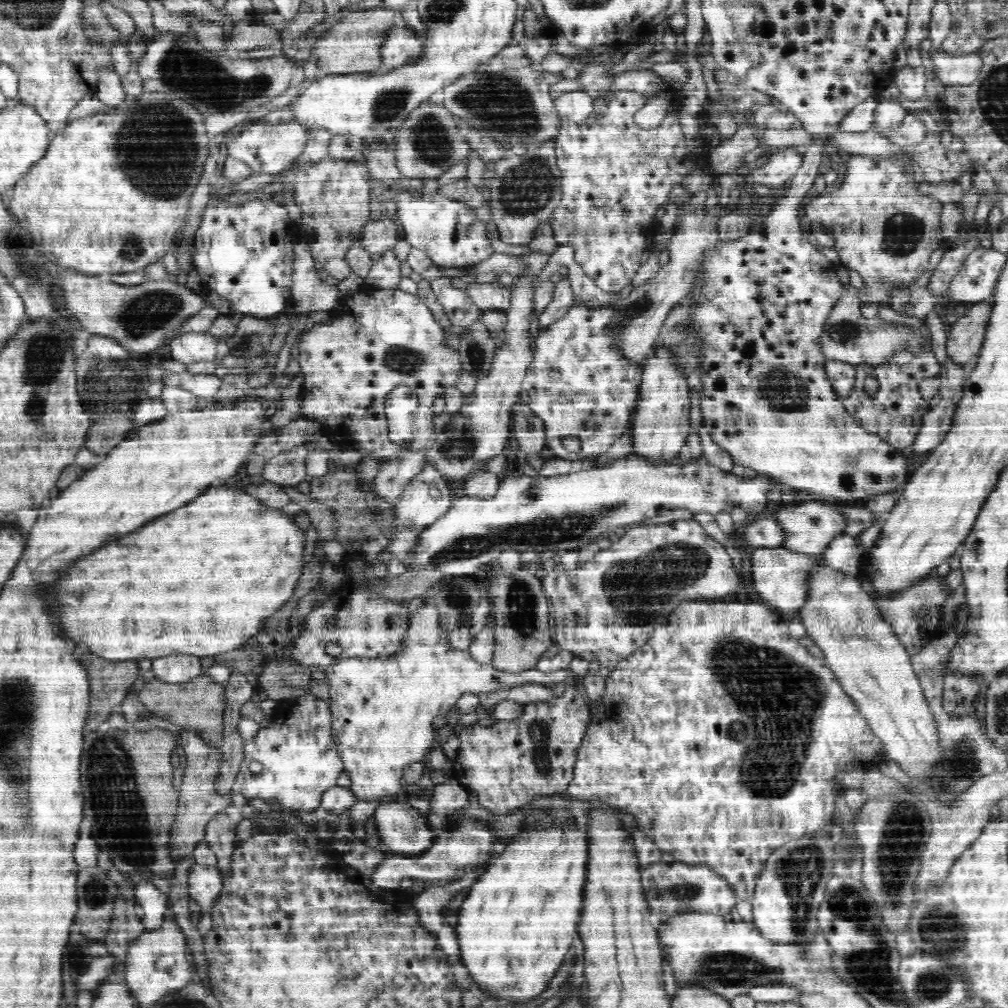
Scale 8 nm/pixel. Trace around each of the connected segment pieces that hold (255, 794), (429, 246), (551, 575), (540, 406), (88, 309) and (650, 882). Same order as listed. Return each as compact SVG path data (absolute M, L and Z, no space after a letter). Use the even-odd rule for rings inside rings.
M311 693L304 696L282 699L278 702L272 722L259 730L252 739L243 741L244 760L239 766L234 784L234 792L243 794L247 800L262 798L267 804L278 804L290 809L314 812L321 806L322 795L337 786L338 776L342 774L343 760L337 751L337 736L334 732L332 711L328 701L320 700ZM260 762L262 771L259 774L250 772L250 764Z
M401 192L398 196L399 221L404 229L405 240L413 248L423 250L440 268L457 272L459 267L470 267L492 256L492 238L488 222L480 220L474 207L452 199L440 192L434 195L411 196Z
M674 520L668 524L634 526L612 544L612 548L600 548L592 558L580 564L573 573L548 571L544 580L546 596L552 600L554 610L553 638L561 650L567 650L587 662L599 662L610 674L643 648L657 625L662 625L682 600L719 600L741 592L740 577L728 549L709 536L695 520Z
M580 303L573 305L564 316L555 320L533 342L533 359L526 369L522 390L524 400L528 398L528 406L536 416L542 418L547 436L547 447L550 446L558 458L564 460L586 460L592 456L600 456L611 448L624 433L630 429L630 418L638 400L638 388L641 385L642 363L626 362L618 359L608 348L608 339L604 336L604 324L612 317L612 305L590 305ZM567 436L575 436L582 440L582 450L572 454L562 445Z
M66 274L63 288L66 290L64 312L78 320L81 330L90 337L111 337L125 349L149 352L165 343L170 333L180 331L183 324L206 306L200 292L170 279L151 280L142 284L125 286L114 282L102 282L98 276Z
M650 864L640 872L642 880L641 894L648 902L649 910L654 922L664 920L668 916L672 916L674 912L682 912L685 909L698 910L698 912L712 912L712 914L720 914L726 916L736 904L736 892L734 888L728 884L728 880L724 876L720 876L720 872L714 872L710 866L706 864Z

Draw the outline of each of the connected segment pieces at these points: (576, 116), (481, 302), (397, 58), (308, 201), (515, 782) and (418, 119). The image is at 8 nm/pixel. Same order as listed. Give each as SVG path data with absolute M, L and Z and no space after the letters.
M576 90L560 93L554 100L558 116L564 120L564 124L578 126L581 125L593 111L593 98L584 91Z
M473 282L468 283L465 291L483 312L486 310L507 312L512 304L512 288L503 287L501 284Z
M404 25L396 26L388 35L388 44L384 44L382 50L383 69L393 69L416 64L427 48L424 42L416 36L416 32Z
M330 159L319 161L308 172L298 170L276 178L274 182L286 182L296 192L296 202L302 208L302 224L310 237L311 255L319 269L336 279L345 279L351 272L347 254L363 233L366 223L371 220L372 192L371 179L364 167Z
M588 674L584 678L584 690L588 704L582 699L582 694L573 686L566 686L559 697L541 703L525 703L526 714L513 721L496 721L490 726L466 723L466 728L460 733L461 747L454 761L453 780L462 787L475 790L480 806L491 814L512 813L514 808L520 809L536 797L542 795L564 794L571 784L577 750L591 723L591 708L601 711L606 692L605 679L600 674Z
M422 104L406 120L397 136L396 163L406 183L410 179L438 179L454 164L470 156L470 148L456 130L456 118L434 104Z

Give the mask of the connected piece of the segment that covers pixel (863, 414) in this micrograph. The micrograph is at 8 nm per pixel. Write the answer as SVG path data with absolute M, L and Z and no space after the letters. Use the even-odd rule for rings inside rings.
M908 351L899 352L888 364L871 369L866 365L856 366L856 388L854 392L844 400L844 406L848 408L848 412L852 412L852 416L856 416L860 420L860 424L864 424L864 428L868 428L868 432L876 434L882 438L882 441L894 446L894 449L903 450L906 446L912 444L920 424L922 424L922 416L928 412L928 402L922 400L920 392L918 392L918 382L924 378L933 378L940 372L941 365L934 357L934 353L924 351L920 355L908 354ZM874 376L878 380L878 390L874 394L866 392L866 378Z

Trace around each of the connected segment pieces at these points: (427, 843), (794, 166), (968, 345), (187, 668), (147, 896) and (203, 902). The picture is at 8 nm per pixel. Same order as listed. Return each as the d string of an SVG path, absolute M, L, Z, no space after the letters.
M387 801L376 805L375 821L382 846L408 858L422 856L436 842L436 832L426 815L409 801Z
M784 147L780 150L774 150L766 164L752 168L750 178L753 183L764 184L769 190L780 190L778 186L785 184L790 180L802 164L802 156L795 147Z
M990 300L974 303L963 318L947 327L947 358L952 363L963 366L979 354L990 308Z
M176 653L152 660L151 670L155 679L170 684L193 680L203 674L201 660L196 656Z
M140 882L136 884L136 914L140 916L146 930L156 930L164 924L166 916L166 896L160 894L152 884Z
M193 866L190 874L189 897L202 911L211 912L222 892L222 878L217 867Z

